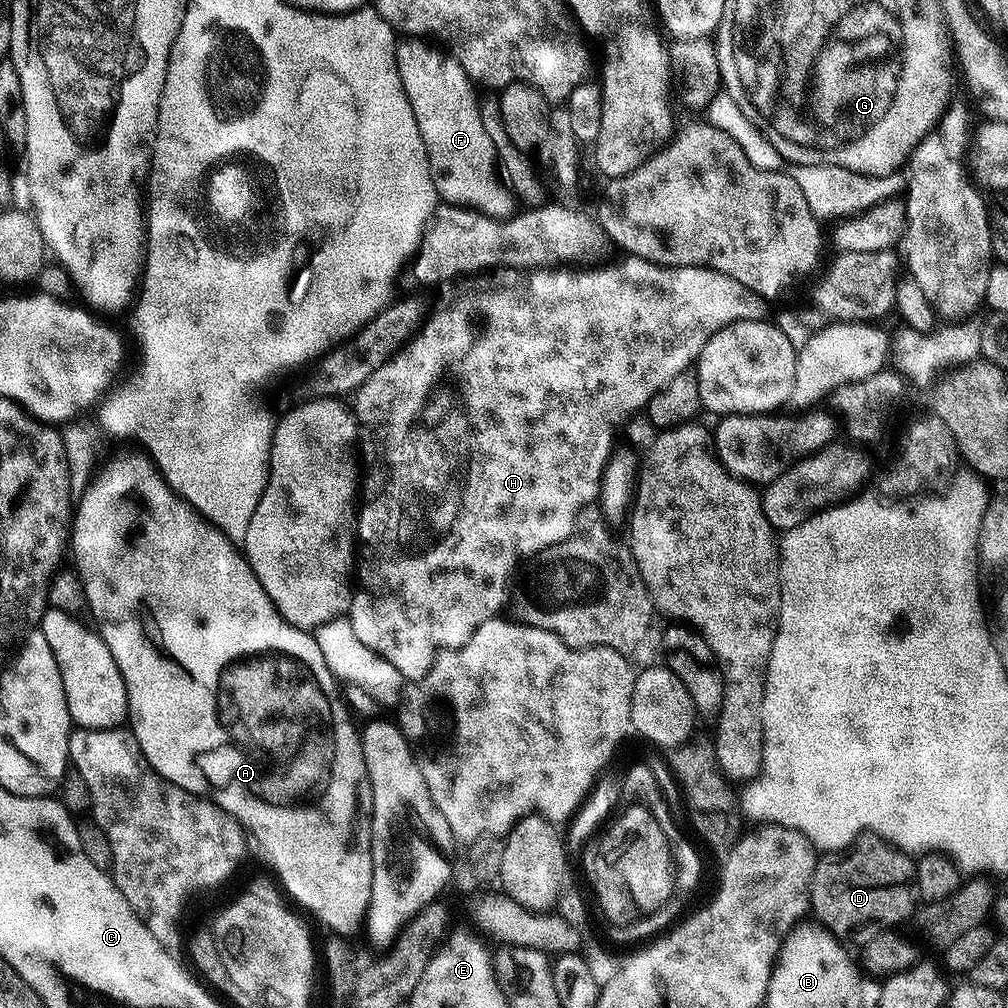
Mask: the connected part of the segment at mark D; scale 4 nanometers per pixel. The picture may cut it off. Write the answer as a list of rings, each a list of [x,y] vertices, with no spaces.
[[[862,835],[847,848],[821,855],[817,859],[810,893],[810,912],[811,915],[816,915],[817,917],[813,917],[841,942],[854,939],[856,932],[862,931],[863,928],[875,929],[879,926],[884,930],[895,929],[900,926],[896,924],[902,923],[903,920],[911,921],[917,908],[916,865],[913,857],[889,844],[881,836]]]

